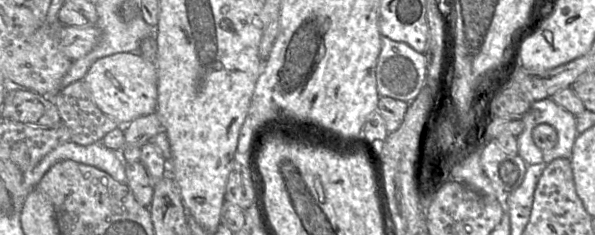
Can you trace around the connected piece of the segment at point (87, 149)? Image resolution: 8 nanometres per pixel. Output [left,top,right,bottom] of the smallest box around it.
[35,141,126,185]

